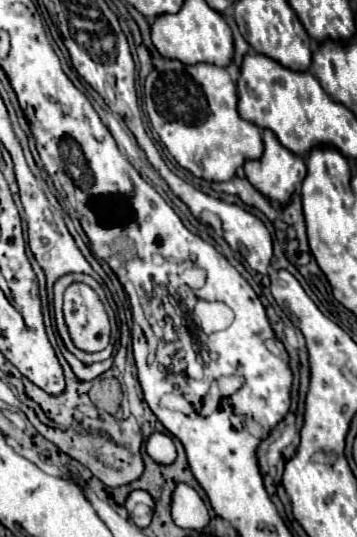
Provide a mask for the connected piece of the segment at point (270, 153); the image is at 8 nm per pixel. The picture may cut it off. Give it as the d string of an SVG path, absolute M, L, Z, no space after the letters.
M264 129L262 133L264 155L262 159L244 165L246 177L266 199L288 205L296 185L306 177L306 161L284 149L272 131Z

